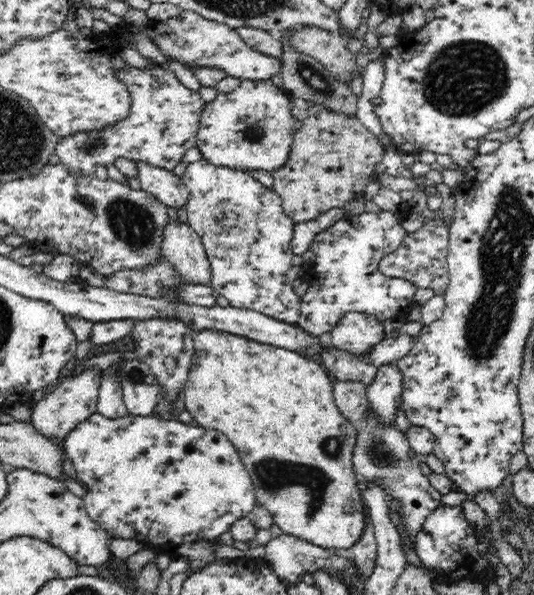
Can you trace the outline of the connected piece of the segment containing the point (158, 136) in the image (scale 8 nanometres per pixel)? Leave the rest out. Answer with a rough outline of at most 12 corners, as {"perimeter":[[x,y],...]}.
{"perimeter":[[171,70],[116,73],[129,115],[62,138],[74,173],[125,157],[172,170],[196,145],[205,100]]}

